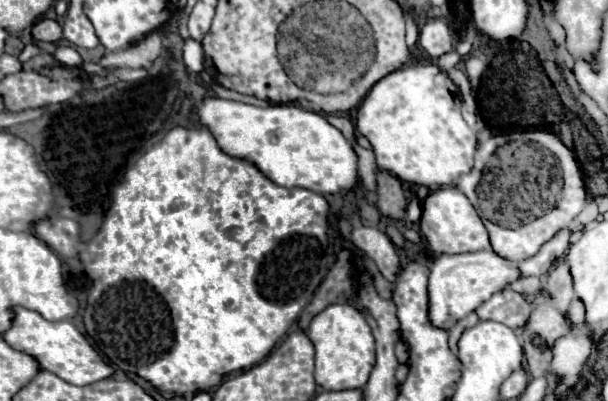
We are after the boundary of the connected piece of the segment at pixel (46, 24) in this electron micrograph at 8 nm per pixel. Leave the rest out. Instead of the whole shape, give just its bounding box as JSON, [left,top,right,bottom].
[32,19,62,41]

